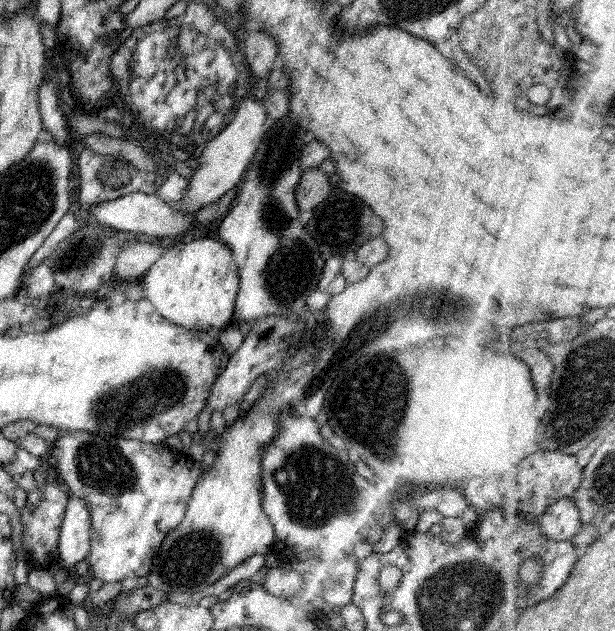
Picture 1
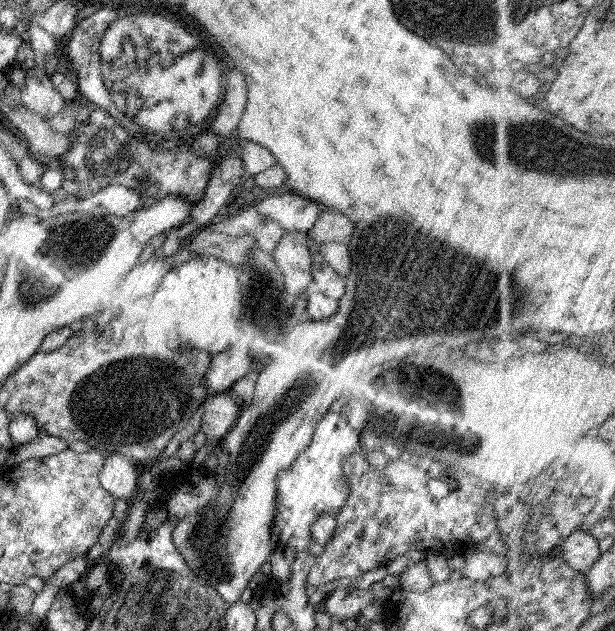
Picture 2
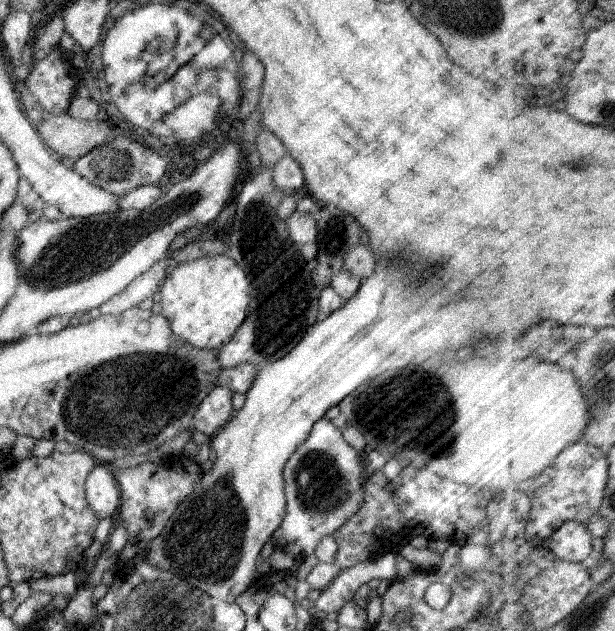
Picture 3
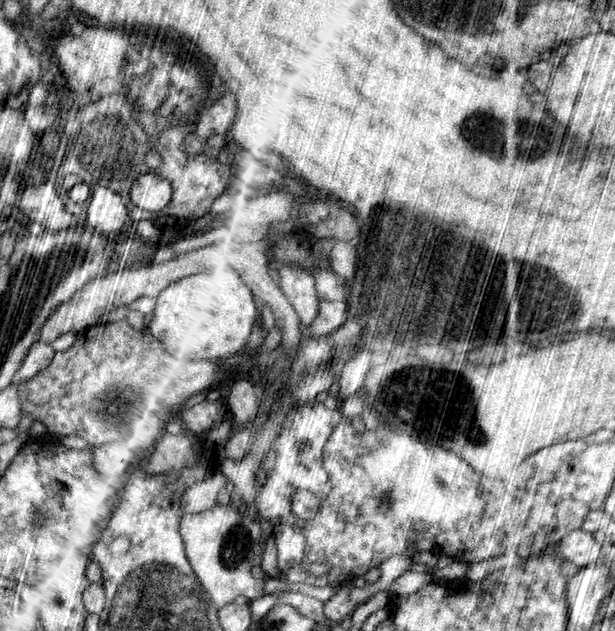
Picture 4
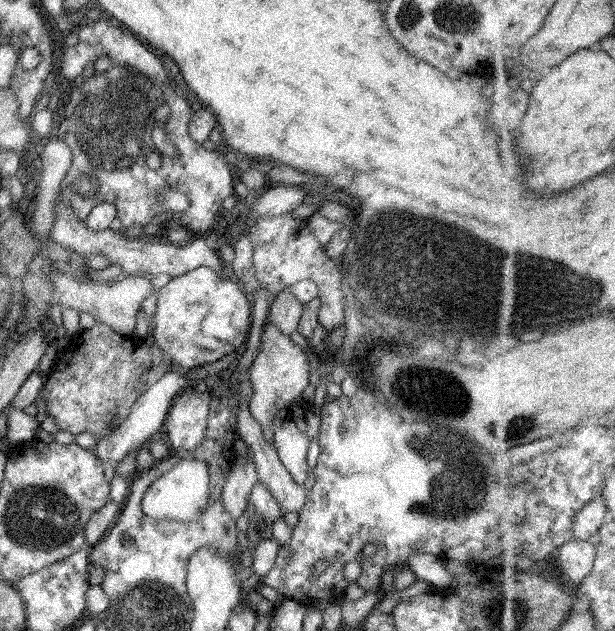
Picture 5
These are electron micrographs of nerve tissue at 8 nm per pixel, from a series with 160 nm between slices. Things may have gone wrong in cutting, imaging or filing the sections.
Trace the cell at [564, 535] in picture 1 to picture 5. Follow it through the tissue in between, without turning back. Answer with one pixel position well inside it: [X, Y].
[576, 559]

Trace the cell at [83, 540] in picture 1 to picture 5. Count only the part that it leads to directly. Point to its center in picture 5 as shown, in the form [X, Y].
[146, 417]

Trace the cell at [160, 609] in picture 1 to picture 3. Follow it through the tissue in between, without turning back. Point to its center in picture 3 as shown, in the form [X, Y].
[229, 621]

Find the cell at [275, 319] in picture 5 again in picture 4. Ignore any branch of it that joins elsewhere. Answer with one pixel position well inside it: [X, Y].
[297, 286]

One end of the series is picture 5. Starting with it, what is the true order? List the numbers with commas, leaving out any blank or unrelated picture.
5, 4, 2, 3, 1

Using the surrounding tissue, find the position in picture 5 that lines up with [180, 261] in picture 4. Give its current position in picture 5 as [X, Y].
[176, 262]

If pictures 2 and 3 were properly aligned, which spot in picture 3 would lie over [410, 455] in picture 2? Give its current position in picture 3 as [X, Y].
[404, 453]

